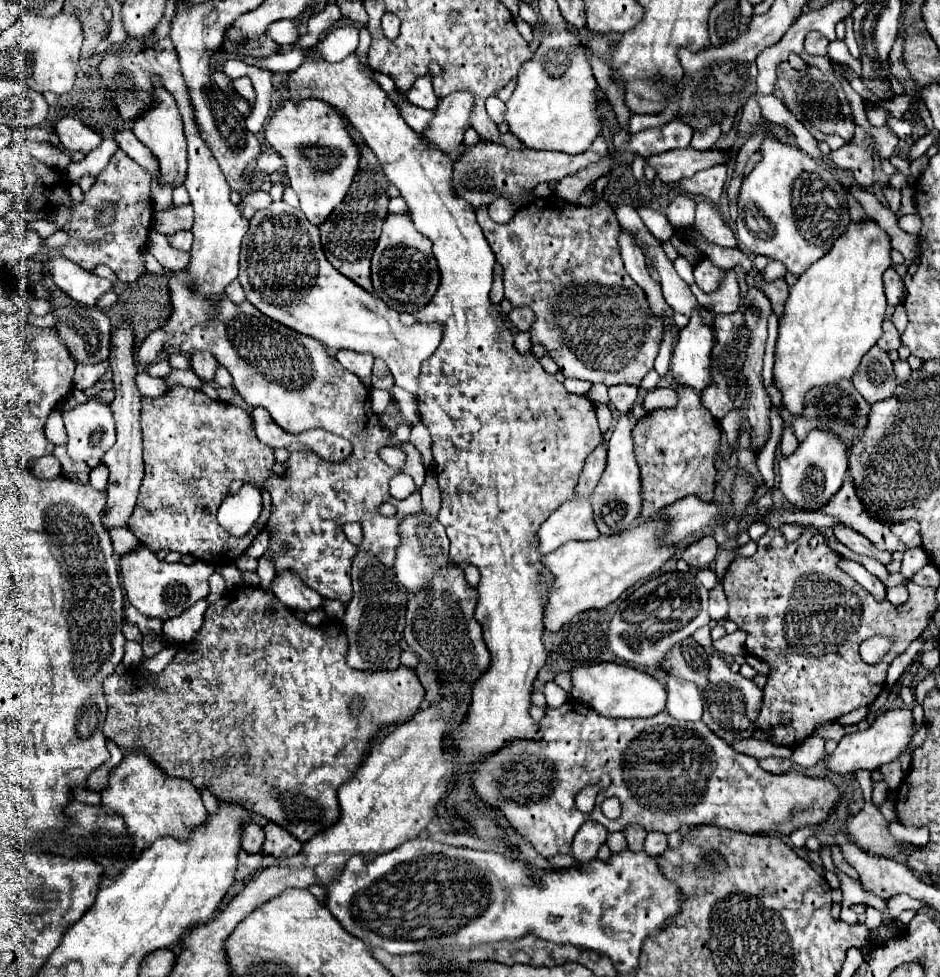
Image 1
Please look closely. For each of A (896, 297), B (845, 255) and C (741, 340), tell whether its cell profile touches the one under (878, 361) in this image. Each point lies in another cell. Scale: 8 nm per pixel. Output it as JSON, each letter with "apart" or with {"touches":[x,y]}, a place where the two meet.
{"A":"apart","B":{"touches":[861,359]},"C":"apart"}

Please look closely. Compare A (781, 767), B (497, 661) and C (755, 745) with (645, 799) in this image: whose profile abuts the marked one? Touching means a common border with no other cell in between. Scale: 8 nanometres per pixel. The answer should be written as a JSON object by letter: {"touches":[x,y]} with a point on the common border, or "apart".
{"A":{"touches":[770,771]},"B":{"touches":[496,752]},"C":{"touches":[744,753]}}

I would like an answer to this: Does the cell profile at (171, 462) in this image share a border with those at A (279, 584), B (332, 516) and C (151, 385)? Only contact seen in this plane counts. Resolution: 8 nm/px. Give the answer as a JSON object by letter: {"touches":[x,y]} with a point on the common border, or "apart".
{"A":"apart","B":{"touches":[271,510]},"C":{"touches":[154,397]}}

